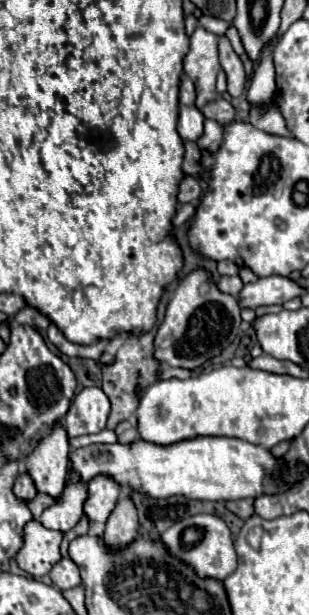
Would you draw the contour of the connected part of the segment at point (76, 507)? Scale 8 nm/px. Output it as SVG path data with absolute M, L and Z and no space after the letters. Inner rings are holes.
M68 471L64 493L56 499L54 505L44 509L40 523L48 529L58 529L62 533L70 531L82 517L84 517L84 501L88 499L88 485Z

